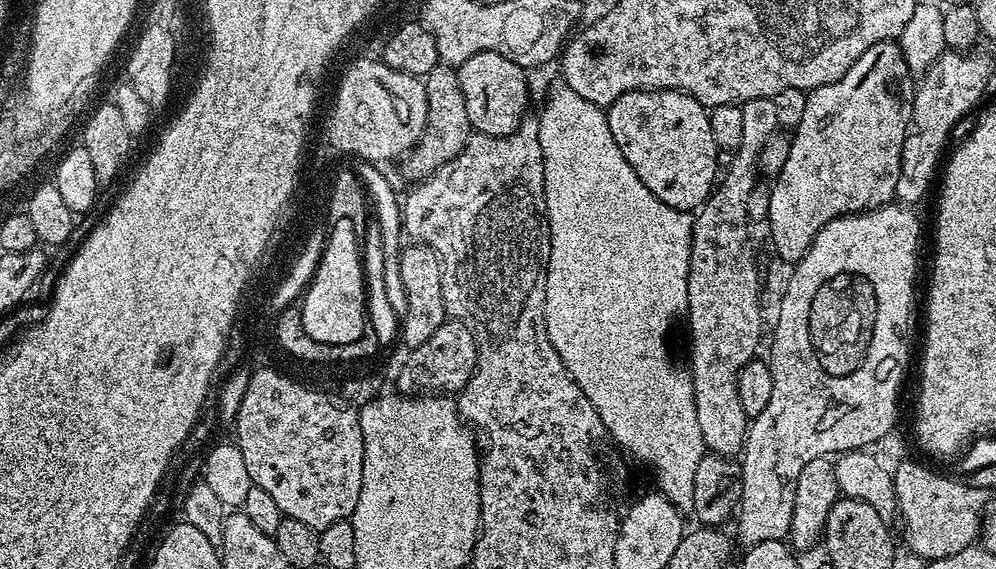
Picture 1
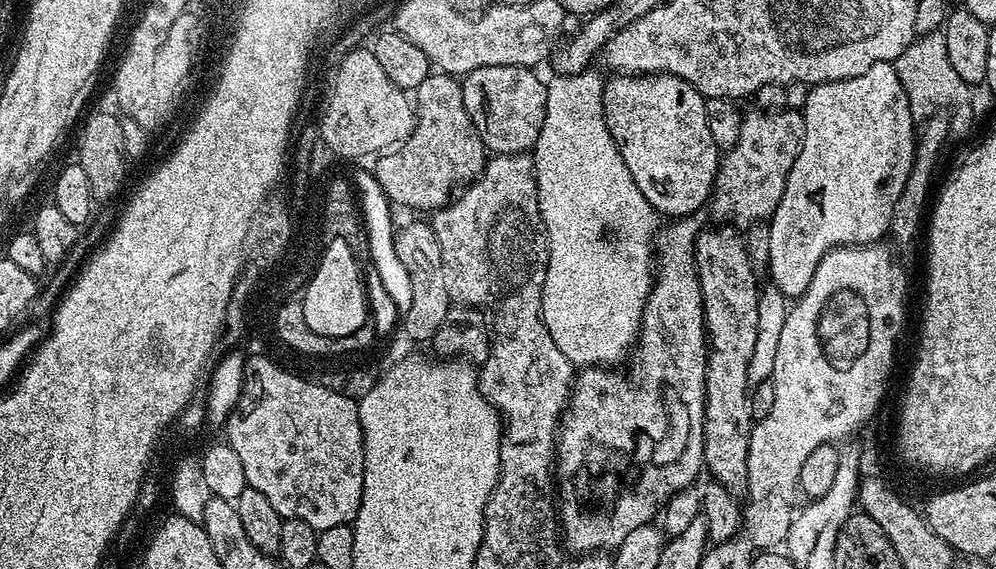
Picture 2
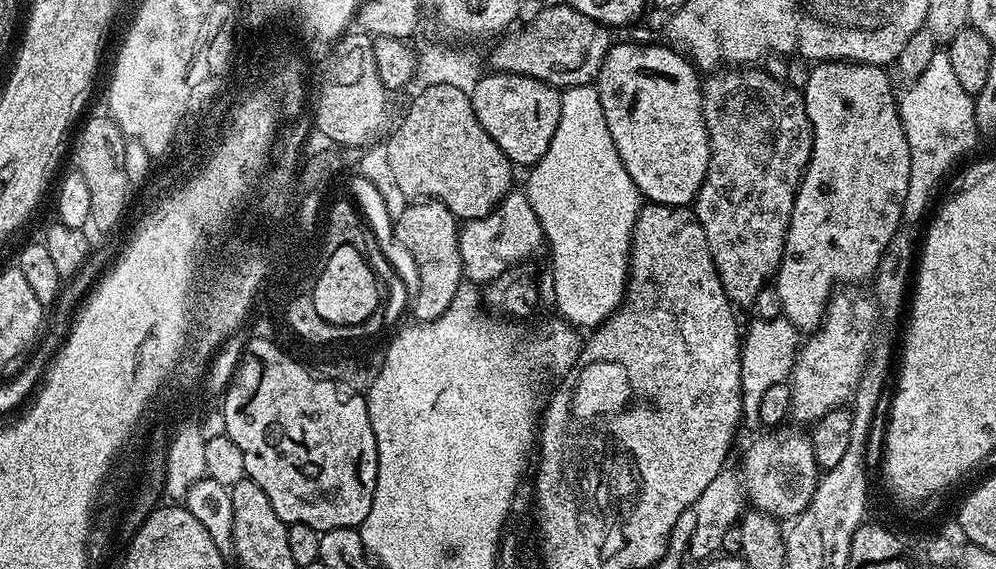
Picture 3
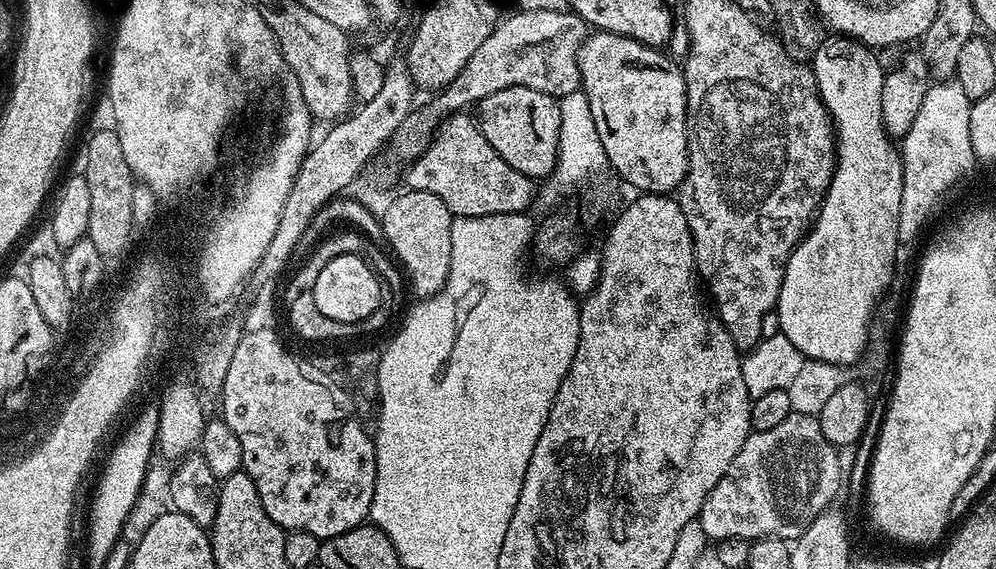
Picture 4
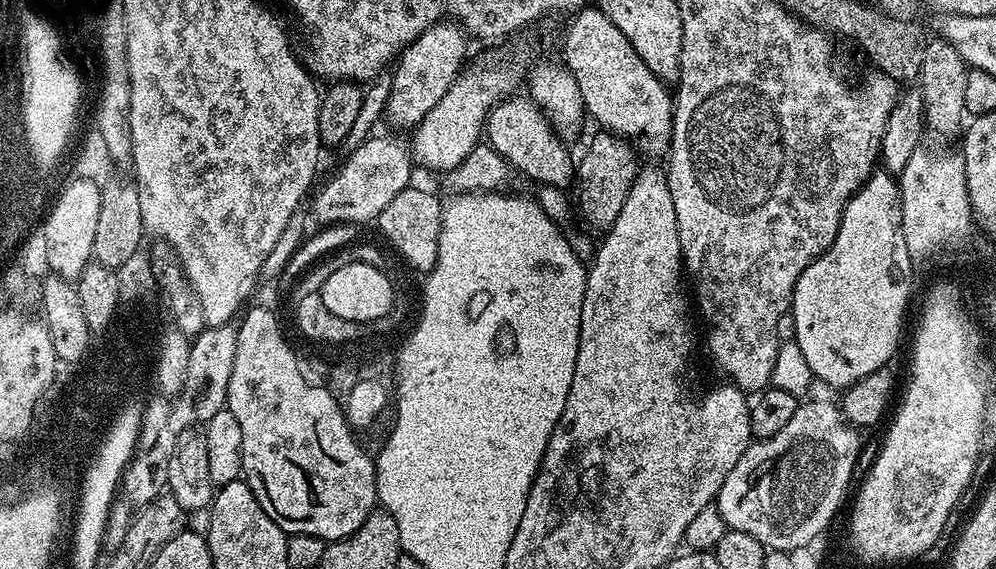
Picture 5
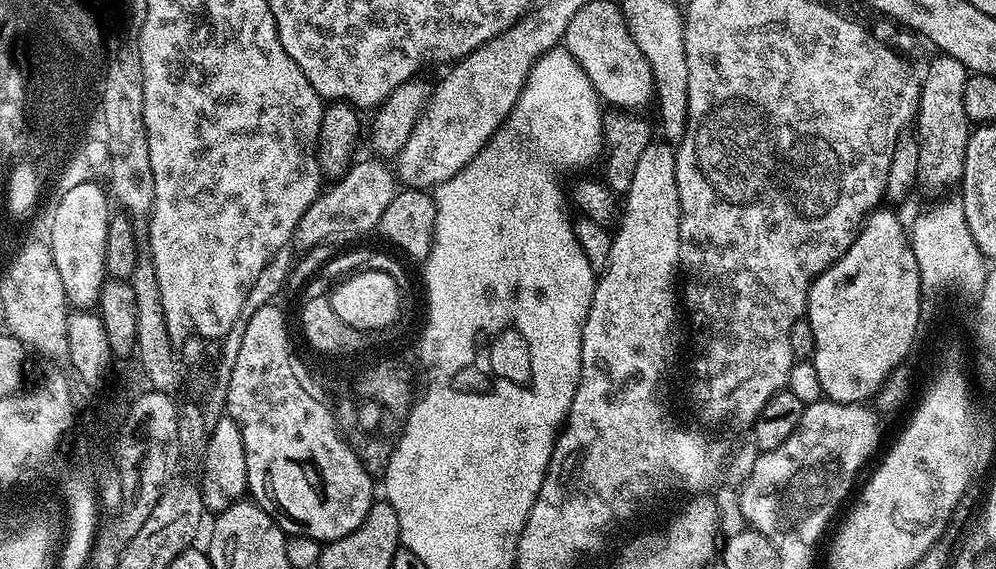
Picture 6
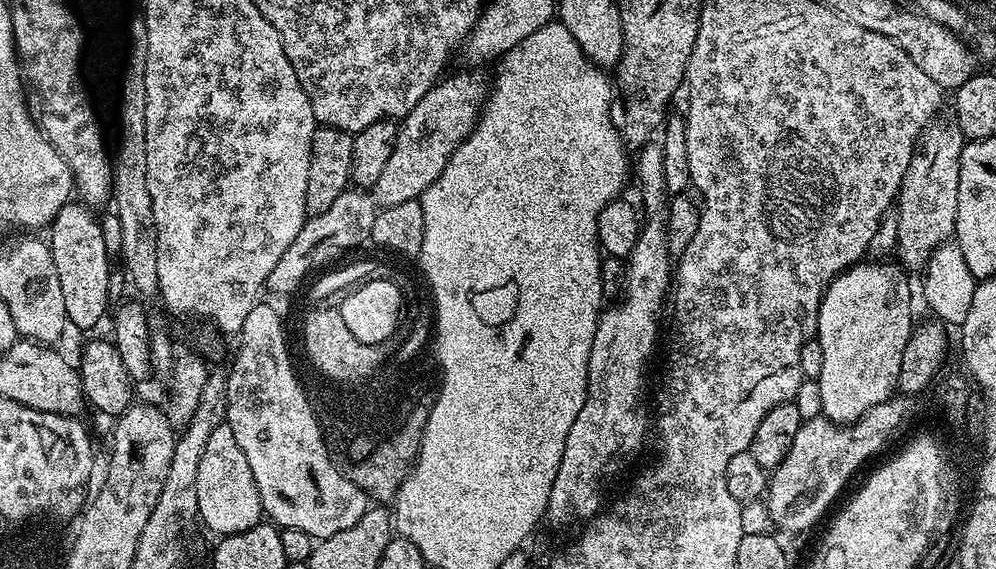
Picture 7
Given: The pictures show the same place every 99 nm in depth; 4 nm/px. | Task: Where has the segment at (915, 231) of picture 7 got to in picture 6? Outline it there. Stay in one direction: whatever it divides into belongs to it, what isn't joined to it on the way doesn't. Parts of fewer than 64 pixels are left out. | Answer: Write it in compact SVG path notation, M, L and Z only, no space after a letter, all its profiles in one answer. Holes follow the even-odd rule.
M943 54L935 58L928 64L928 73L922 76L920 107L914 121L914 132L920 142L916 183L919 191L924 192L940 192L947 184L956 186L963 181L970 135L970 121L964 109L964 87L970 73L954 58Z

